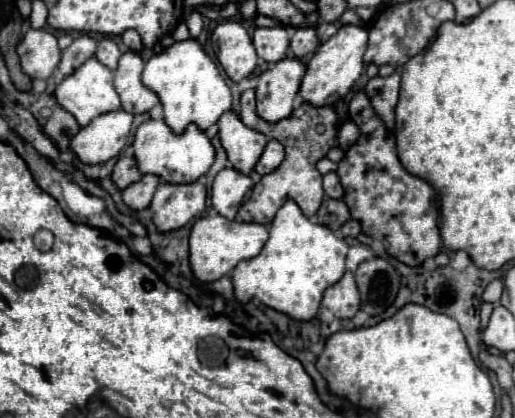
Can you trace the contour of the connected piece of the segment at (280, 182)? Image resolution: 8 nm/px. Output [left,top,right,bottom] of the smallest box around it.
[236,90,338,226]

